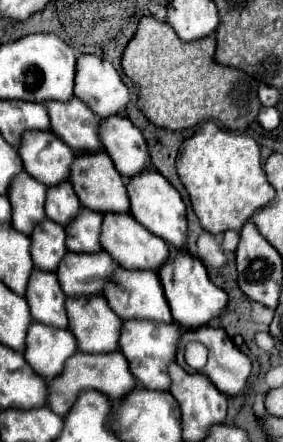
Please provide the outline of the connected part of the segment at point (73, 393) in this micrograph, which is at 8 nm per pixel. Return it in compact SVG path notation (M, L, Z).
M76 354L76 358L72 358L72 362L68 362L68 370L64 370L64 378L54 378L50 382L50 400L48 400L48 408L56 414L60 414L62 418L72 410L74 402L78 400L78 394L84 390L98 390L102 394L106 394L112 402L124 400L132 390L136 388L136 380L128 368L128 360L124 358L124 354L112 354L112 358L96 358L96 354Z

